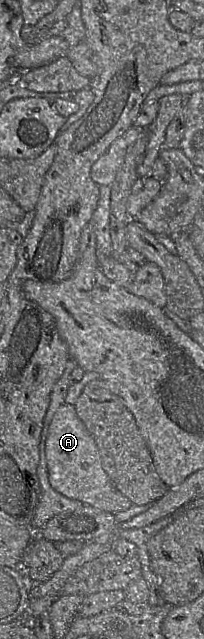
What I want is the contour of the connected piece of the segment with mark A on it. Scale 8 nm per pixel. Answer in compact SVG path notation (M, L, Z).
M63 403L56 411L49 425L45 456L50 485L62 495L114 516L132 506L104 470L97 444L77 416L74 405Z

